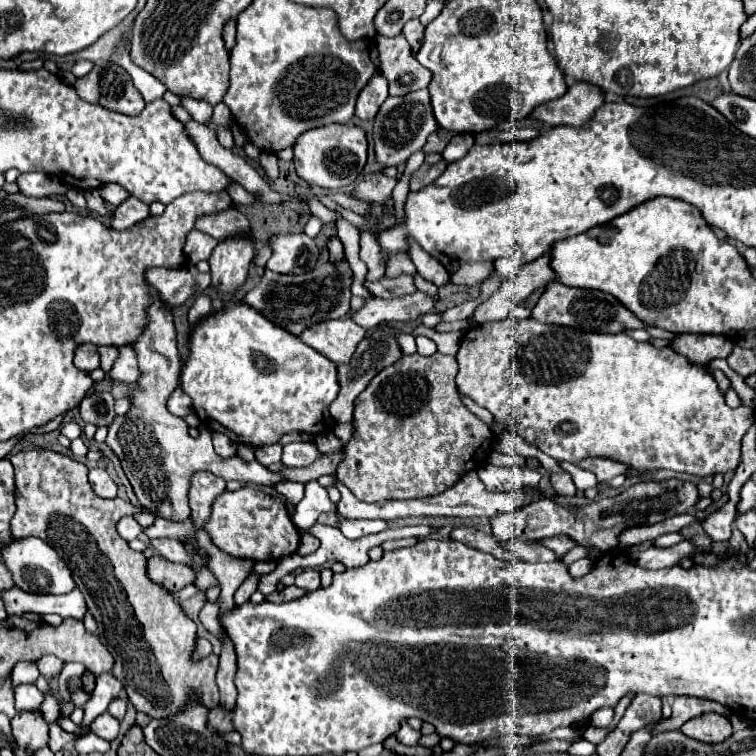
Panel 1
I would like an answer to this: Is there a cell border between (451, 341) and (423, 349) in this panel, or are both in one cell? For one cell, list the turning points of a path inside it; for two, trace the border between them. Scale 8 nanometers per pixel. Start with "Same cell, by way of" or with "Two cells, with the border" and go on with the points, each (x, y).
Two cells, with the border (416, 335), (427, 336), (428, 338), (434, 340), (434, 342), (437, 344), (437, 351)

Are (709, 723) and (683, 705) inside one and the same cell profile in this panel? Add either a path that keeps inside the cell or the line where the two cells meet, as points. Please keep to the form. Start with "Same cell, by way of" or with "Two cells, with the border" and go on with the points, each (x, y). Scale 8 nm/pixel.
Two cells, with the border (680, 729), (688, 720), (700, 714), (720, 713), (722, 716), (726, 715), (728, 717)

